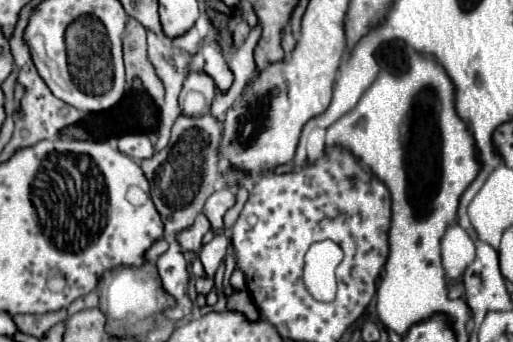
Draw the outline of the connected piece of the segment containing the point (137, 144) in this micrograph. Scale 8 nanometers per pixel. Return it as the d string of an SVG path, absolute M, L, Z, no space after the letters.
M142 133L122 135L122 137L118 139L118 149L120 149L122 153L126 153L128 157L136 159L136 161L148 159L148 157L152 157L152 153L154 153L148 135L142 135Z

